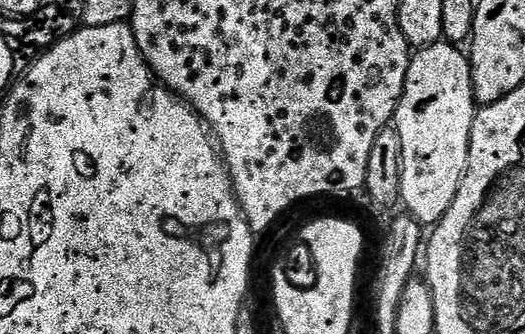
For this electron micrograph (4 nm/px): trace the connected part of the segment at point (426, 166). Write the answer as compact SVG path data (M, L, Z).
M445 40L433 42L431 46L421 47L411 57L408 76L404 80L404 92L398 102L398 111L394 114L393 125L400 136L402 149L402 193L401 205L406 205L405 213L430 228L446 215L448 208L452 208L452 200L456 200L456 192L460 180L468 164L470 151L470 133L476 113L474 89L472 88L472 72L470 59L462 54L457 45Z

